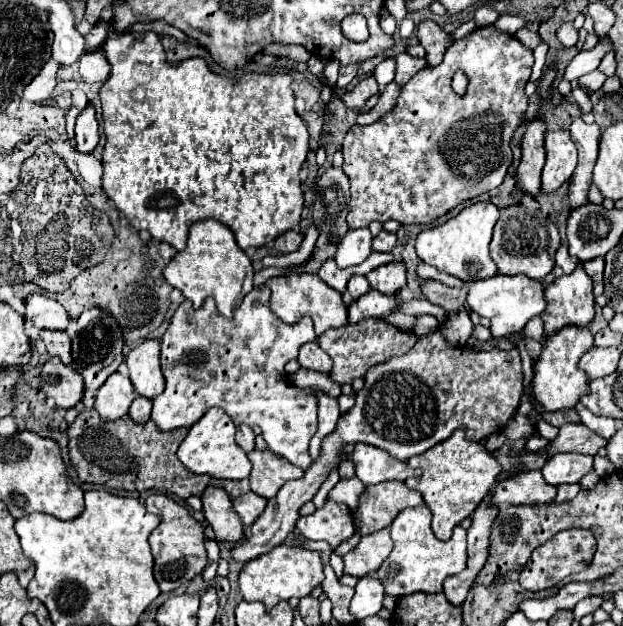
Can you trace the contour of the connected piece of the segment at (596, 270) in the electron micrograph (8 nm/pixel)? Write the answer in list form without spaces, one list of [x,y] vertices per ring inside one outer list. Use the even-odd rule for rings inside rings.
[[[597,257],[595,261],[585,261],[583,263],[583,269],[593,279],[593,285],[595,285],[593,293],[595,293],[595,297],[603,293],[603,267],[605,267],[605,259],[603,257]]]

